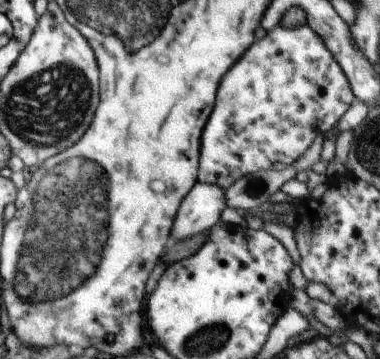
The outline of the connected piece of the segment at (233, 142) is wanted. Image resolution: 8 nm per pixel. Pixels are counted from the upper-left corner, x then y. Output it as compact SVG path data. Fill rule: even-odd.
M280 24L277 25L263 40L255 42L255 44L243 54L243 58L241 58L241 60L225 74L225 78L221 80L215 108L213 108L213 112L211 112L211 116L209 116L209 122L207 122L205 130L203 130L203 138L200 138L198 181L209 185L217 185L223 190L227 190L242 176L266 170L281 171L285 167L291 166L293 162L305 154L305 150L313 144L313 140L315 140L317 136L329 132L329 130L336 126L337 122L339 122L339 118L347 112L347 109L355 101L357 101L356 96L351 90L348 78L345 76L343 69L337 64L333 54L331 54L325 46L323 39L308 24L288 29Z

